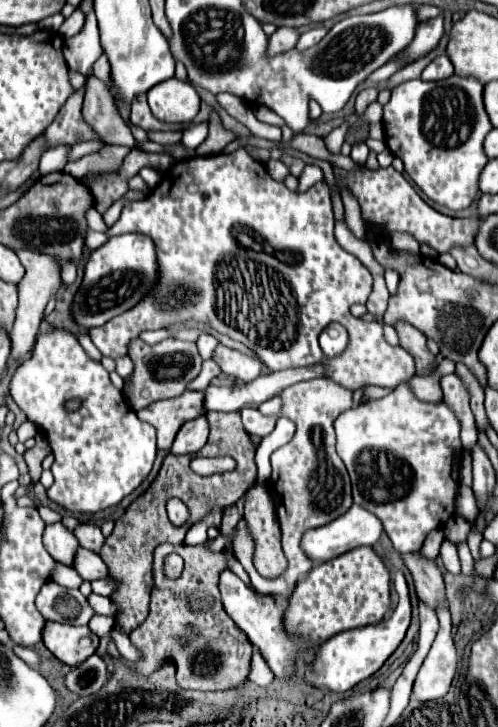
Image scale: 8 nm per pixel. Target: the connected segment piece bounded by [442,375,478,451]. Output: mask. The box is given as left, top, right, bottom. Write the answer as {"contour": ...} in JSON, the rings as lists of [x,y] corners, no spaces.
{"contour":[[[456,375],[442,377],[442,391],[444,391],[444,403],[460,421],[462,447],[468,451],[476,443],[476,435],[478,435],[476,425],[474,425],[474,415],[468,405],[468,393]]]}

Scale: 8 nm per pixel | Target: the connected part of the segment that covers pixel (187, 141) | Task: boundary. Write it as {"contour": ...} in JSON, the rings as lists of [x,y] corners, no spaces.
{"contour":[[[192,123],[188,125],[188,129],[184,131],[184,137],[182,137],[182,145],[186,149],[196,149],[208,135],[208,123]]]}

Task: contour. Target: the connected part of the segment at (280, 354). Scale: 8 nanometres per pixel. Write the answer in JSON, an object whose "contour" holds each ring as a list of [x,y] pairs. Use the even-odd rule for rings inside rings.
{"contour":[[[232,151],[232,153],[220,153],[220,155],[208,155],[208,157],[192,157],[192,159],[182,159],[182,161],[176,161],[168,171],[164,171],[160,183],[150,191],[150,195],[146,195],[144,199],[140,201],[128,201],[124,207],[122,207],[122,213],[120,213],[120,219],[106,231],[108,237],[114,237],[114,235],[124,235],[124,233],[142,233],[142,235],[148,235],[152,237],[154,245],[156,245],[156,259],[160,261],[160,281],[156,281],[156,289],[152,289],[152,293],[148,293],[148,297],[144,297],[144,301],[140,301],[140,305],[134,305],[132,309],[120,313],[118,317],[114,317],[112,321],[108,321],[106,325],[102,327],[96,327],[96,329],[90,329],[88,335],[92,339],[92,343],[100,349],[100,353],[104,357],[112,357],[112,359],[118,359],[118,357],[124,357],[128,353],[128,345],[132,339],[138,339],[142,331],[148,331],[148,329],[166,329],[174,323],[190,323],[190,319],[194,321],[200,321],[200,323],[208,323],[212,329],[216,329],[218,333],[222,335],[228,335],[230,339],[236,339],[240,343],[244,343],[246,347],[250,347],[252,351],[258,353],[258,357],[266,363],[266,367],[270,371],[284,371],[284,369],[298,369],[298,367],[312,367],[312,365],[324,365],[326,369],[326,375],[328,379],[336,381],[338,385],[344,385],[346,389],[350,391],[356,391],[364,385],[378,385],[378,387],[388,387],[388,389],[396,389],[402,381],[406,381],[408,377],[414,375],[414,357],[404,351],[402,347],[392,347],[384,341],[382,337],[382,325],[378,323],[364,323],[362,319],[356,319],[352,317],[350,313],[350,305],[354,303],[366,303],[368,295],[372,293],[372,275],[370,271],[350,253],[346,253],[336,237],[334,237],[334,213],[332,213],[332,191],[326,183],[326,179],[318,181],[314,187],[310,187],[306,193],[302,195],[296,195],[292,191],[288,191],[284,187],[284,183],[280,181],[274,181],[266,167],[258,161],[254,161],[252,157],[248,157],[246,151]],[[332,321],[338,321],[340,325],[346,327],[348,331],[348,345],[344,349],[342,355],[336,355],[336,357],[326,357],[318,345],[318,337],[322,333],[322,329],[332,323]]]}

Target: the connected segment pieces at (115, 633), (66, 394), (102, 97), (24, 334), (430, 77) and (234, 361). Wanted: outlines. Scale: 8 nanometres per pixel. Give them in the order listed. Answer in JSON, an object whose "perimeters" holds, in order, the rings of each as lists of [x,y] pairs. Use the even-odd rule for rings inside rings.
{"perimeters":[[[[112,629],[112,639],[114,639],[114,643],[116,643],[116,647],[118,647],[118,651],[120,651],[120,655],[122,655],[124,659],[136,661],[136,659],[140,657],[138,649],[130,643],[130,639],[128,639],[126,633],[120,633],[118,629]]],[[[46,327],[44,333],[38,337],[32,355],[16,367],[10,381],[10,395],[26,413],[26,417],[42,429],[50,443],[54,455],[54,483],[48,489],[48,497],[64,509],[82,513],[108,509],[130,495],[150,473],[156,457],[156,431],[152,429],[152,425],[140,421],[136,417],[136,411],[128,409],[122,391],[118,391],[110,383],[108,371],[84,353],[74,335]],[[72,399],[80,401],[80,407],[76,411],[66,409],[66,403]]],[[[94,75],[86,81],[86,97],[84,97],[84,121],[100,133],[102,141],[108,141],[108,145],[128,145],[134,147],[136,139],[132,137],[126,121],[120,117],[116,103],[112,101],[112,95],[108,93],[106,85],[96,79]]],[[[20,249],[20,251],[16,251],[16,255],[22,261],[22,265],[26,267],[26,275],[18,283],[18,309],[16,309],[16,321],[14,321],[12,337],[10,337],[12,339],[12,359],[28,355],[28,351],[34,345],[38,325],[44,317],[44,309],[46,309],[50,297],[56,295],[56,291],[62,285],[60,261],[56,261],[56,257],[48,257],[46,253],[36,253],[36,251],[30,251],[30,249]]],[[[438,55],[424,71],[422,71],[422,79],[424,81],[440,81],[440,79],[448,79],[450,75],[454,75],[454,67],[450,63],[450,59],[446,55]]],[[[218,345],[212,353],[212,359],[218,363],[218,367],[224,375],[230,375],[240,383],[254,381],[260,375],[260,363],[236,349]]]]}

